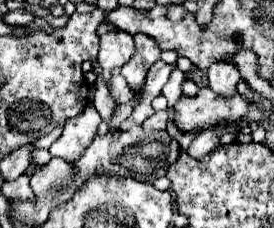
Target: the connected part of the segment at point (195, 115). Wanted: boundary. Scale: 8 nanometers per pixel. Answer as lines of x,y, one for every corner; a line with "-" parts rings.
201,88
197,96
181,96
175,104
175,124
183,132
197,128
211,128
219,118
241,120
249,112
251,102
239,92
233,96
221,96
209,88

